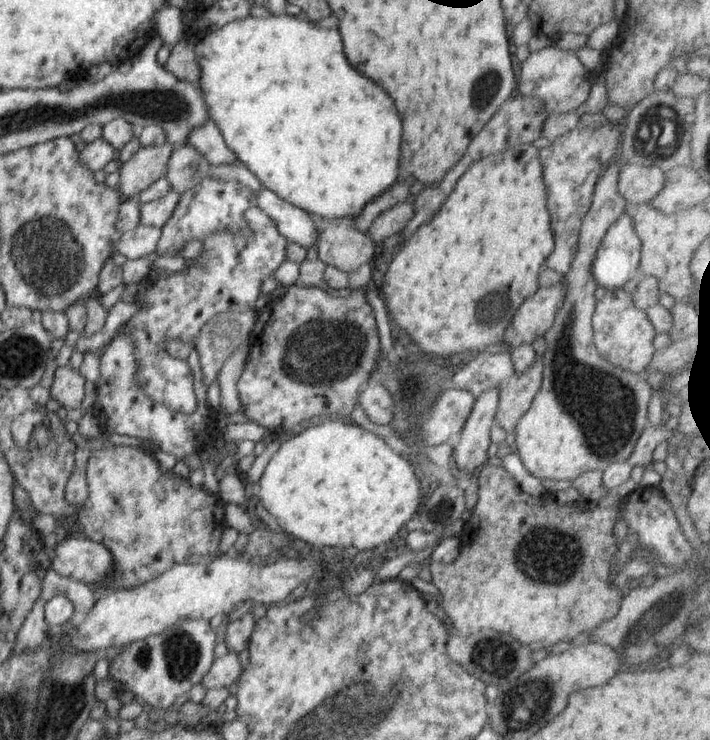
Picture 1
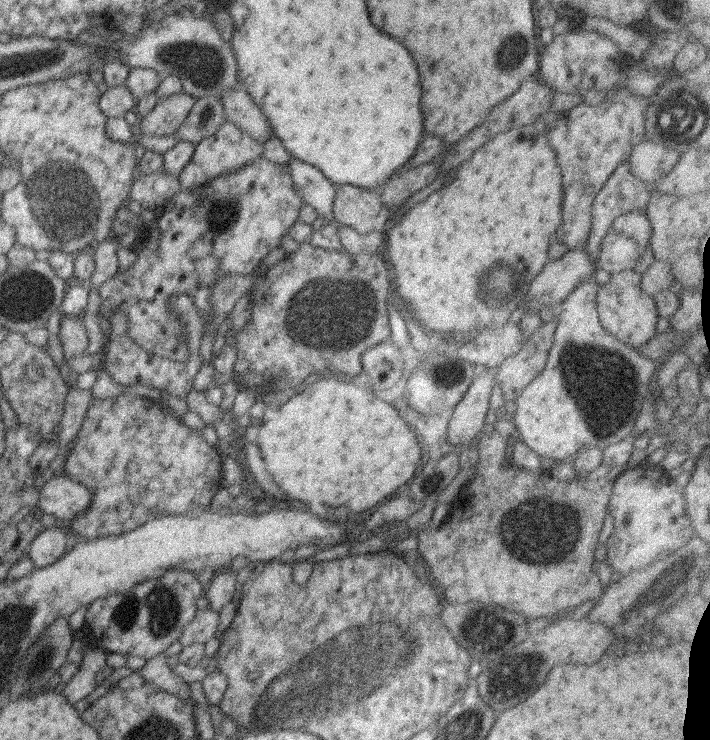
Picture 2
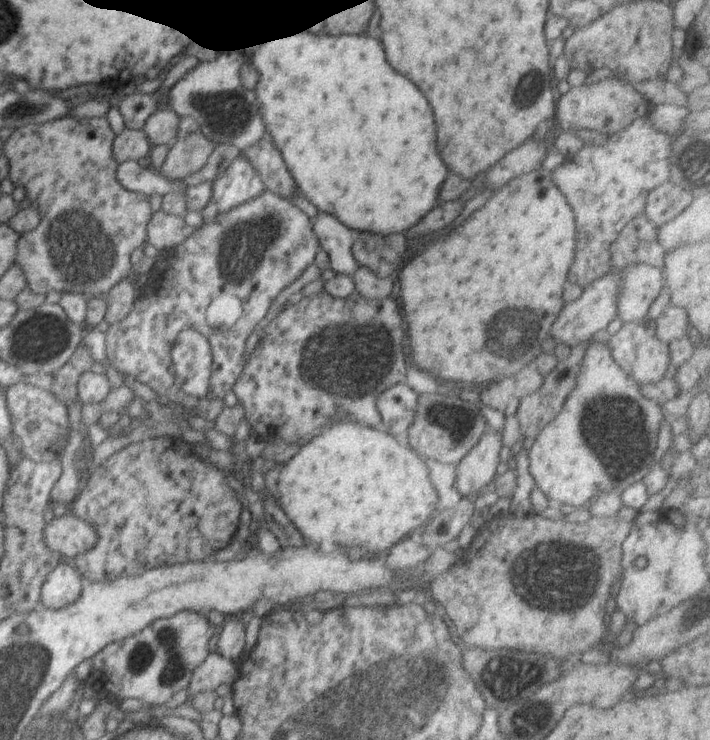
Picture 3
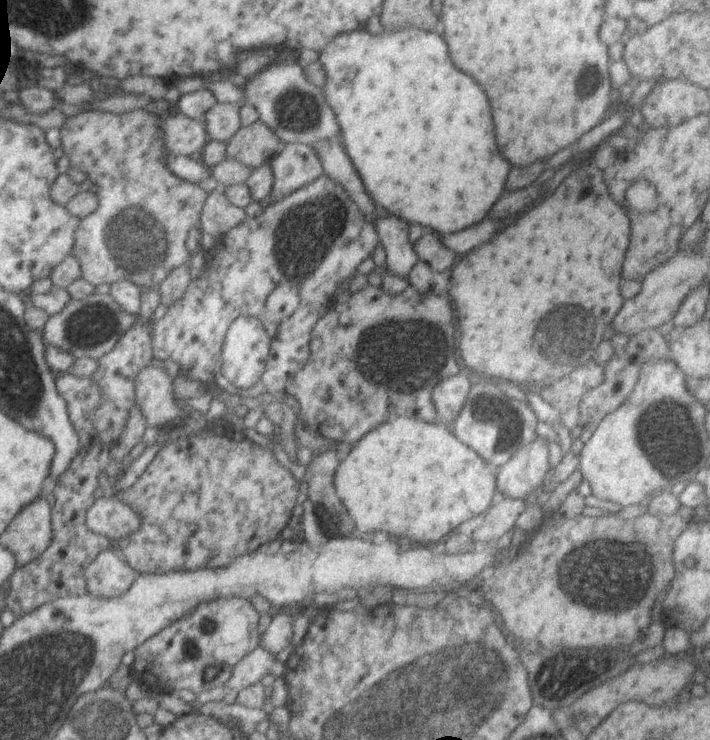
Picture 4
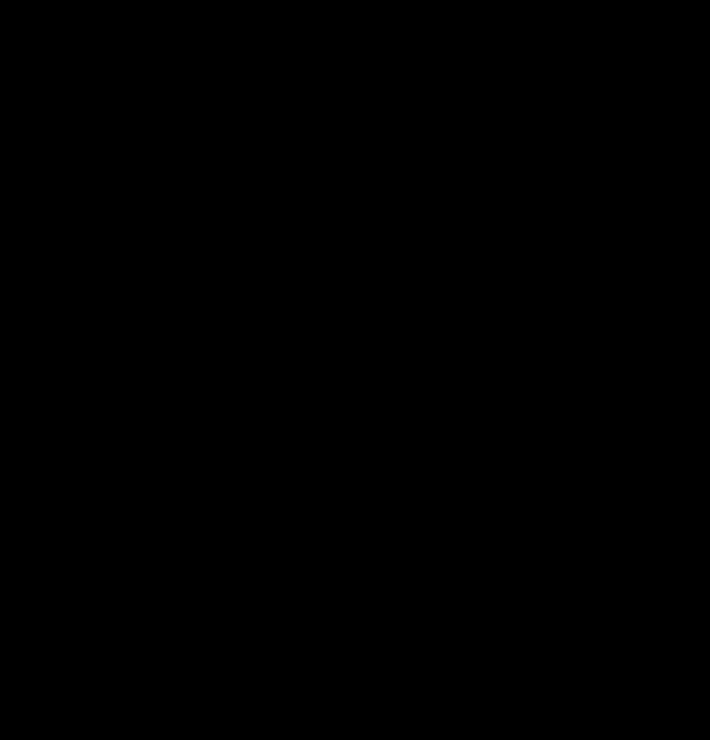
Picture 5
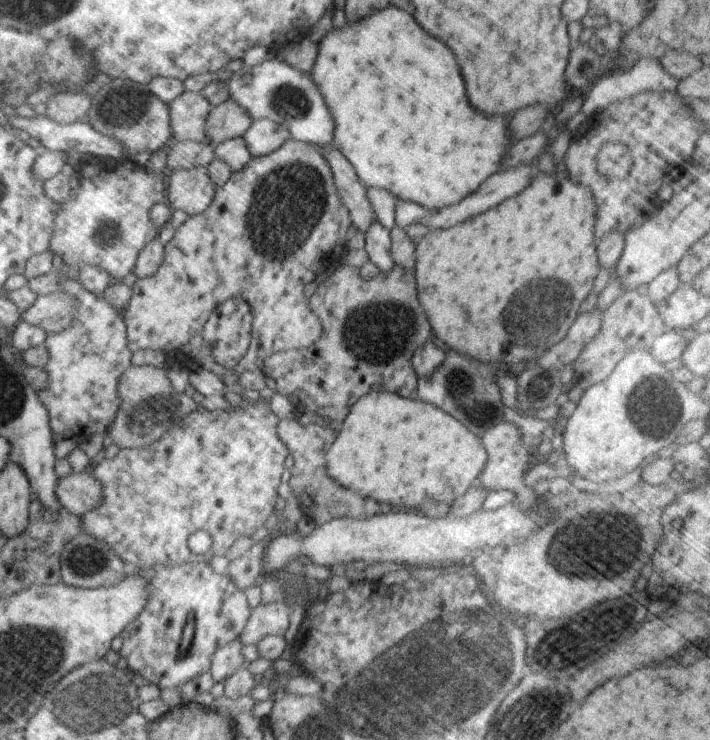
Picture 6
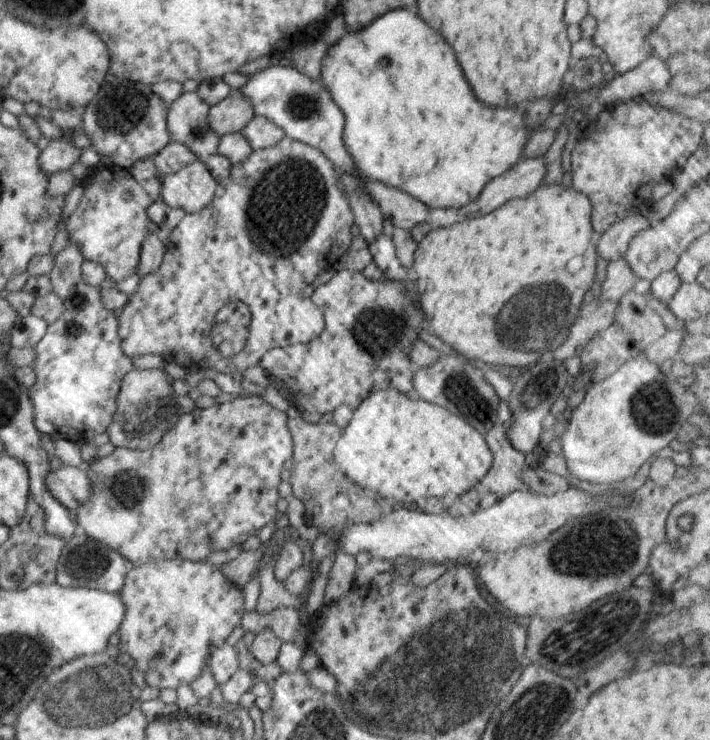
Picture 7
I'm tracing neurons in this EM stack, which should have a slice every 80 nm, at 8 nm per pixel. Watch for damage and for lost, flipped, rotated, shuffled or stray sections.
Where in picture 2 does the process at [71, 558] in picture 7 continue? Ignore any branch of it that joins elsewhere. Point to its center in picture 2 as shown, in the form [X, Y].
[46, 550]

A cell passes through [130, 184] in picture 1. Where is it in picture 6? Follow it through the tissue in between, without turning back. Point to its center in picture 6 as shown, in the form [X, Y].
[229, 121]

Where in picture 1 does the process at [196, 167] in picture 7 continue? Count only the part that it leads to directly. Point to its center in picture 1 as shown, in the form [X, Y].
[142, 240]

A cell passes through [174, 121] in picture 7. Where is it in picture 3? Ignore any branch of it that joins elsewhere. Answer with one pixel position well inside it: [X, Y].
[162, 128]

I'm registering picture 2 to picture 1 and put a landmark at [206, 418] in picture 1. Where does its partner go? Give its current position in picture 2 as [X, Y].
[205, 372]

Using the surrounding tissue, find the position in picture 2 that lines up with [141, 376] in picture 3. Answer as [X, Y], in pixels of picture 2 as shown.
[129, 332]

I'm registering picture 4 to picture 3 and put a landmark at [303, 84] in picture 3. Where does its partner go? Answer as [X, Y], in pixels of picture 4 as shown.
[360, 78]

